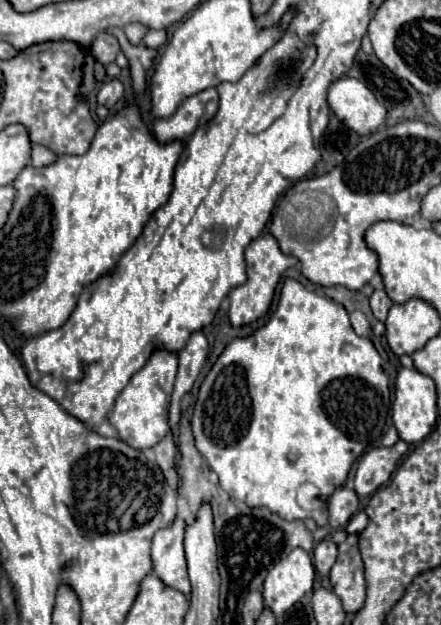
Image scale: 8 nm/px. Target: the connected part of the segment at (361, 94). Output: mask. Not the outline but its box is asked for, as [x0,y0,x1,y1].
[328,76,386,134]

